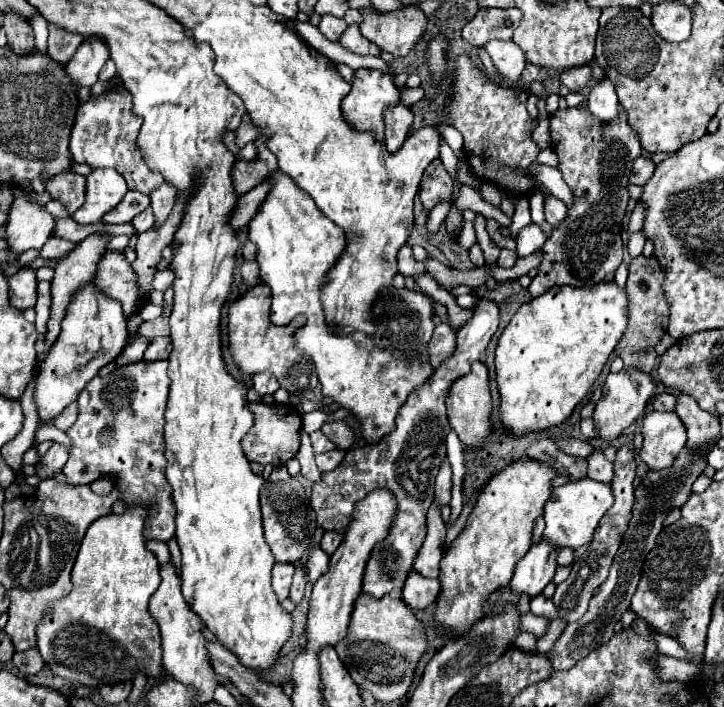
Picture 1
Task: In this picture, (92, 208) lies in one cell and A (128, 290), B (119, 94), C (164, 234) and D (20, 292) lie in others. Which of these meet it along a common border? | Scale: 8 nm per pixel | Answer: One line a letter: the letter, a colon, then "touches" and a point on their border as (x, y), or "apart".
A: apart
B: touches (117, 172)
C: apart
D: apart

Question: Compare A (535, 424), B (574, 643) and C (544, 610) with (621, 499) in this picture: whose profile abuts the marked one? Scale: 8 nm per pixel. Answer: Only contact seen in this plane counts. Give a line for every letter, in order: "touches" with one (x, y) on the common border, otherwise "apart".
A: apart
B: touches (611, 563)
C: touches (555, 607)

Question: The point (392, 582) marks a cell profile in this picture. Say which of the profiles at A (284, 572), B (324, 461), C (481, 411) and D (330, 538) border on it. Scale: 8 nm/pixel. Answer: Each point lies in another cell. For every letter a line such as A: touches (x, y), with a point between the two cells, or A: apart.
A: apart
B: touches (337, 467)
C: touches (449, 389)
D: touches (335, 531)

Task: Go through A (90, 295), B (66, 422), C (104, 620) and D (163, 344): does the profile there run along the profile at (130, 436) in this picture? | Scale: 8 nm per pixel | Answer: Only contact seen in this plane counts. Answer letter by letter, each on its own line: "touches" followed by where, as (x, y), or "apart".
A: touches (85, 386)
B: touches (77, 417)
C: touches (144, 520)
D: touches (155, 360)

